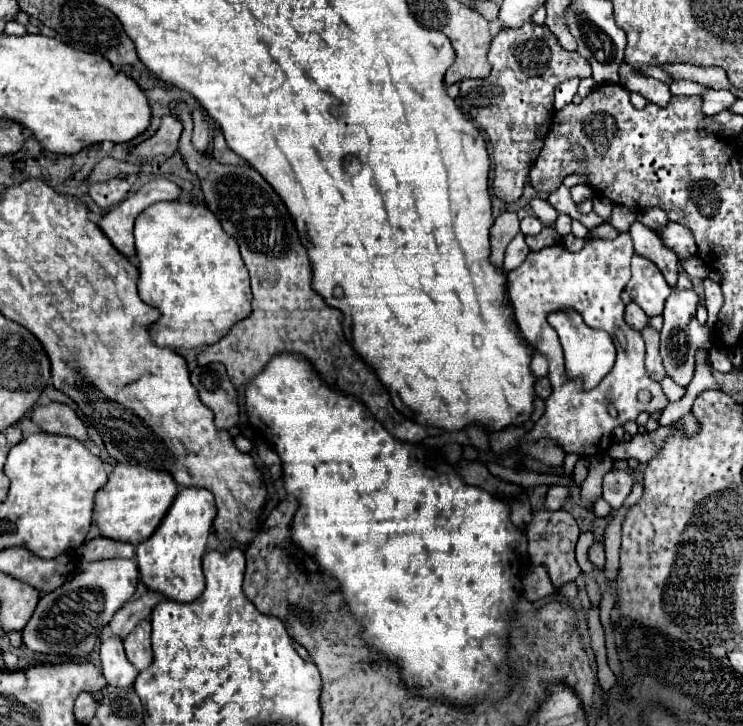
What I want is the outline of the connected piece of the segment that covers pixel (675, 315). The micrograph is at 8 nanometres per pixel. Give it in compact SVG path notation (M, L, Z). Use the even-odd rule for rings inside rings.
M673 289L673 293L665 301L665 311L663 311L663 329L661 329L663 367L667 371L667 377L671 377L681 387L687 387L693 379L697 347L711 347L709 331L701 327L695 319L697 303L699 303L699 297L693 289L685 289L685 291Z

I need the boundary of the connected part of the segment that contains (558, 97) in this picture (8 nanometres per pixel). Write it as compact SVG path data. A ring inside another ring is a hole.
M569 79L565 83L561 83L555 91L555 109L563 109L565 105L571 103L573 95L577 93L577 85L579 85L580 79Z

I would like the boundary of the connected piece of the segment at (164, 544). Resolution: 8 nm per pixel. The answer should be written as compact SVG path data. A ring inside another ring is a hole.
M189 487L179 489L159 529L147 541L137 545L137 565L141 581L149 591L163 593L167 599L177 603L191 603L203 593L205 575L201 571L201 559L215 515L217 507L211 491Z

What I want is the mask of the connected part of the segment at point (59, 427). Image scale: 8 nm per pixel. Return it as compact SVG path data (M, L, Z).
M51 403L45 407L37 407L31 411L31 419L45 433L67 435L81 443L85 443L89 439L85 423L77 417L77 413L71 407L67 407L63 403Z

